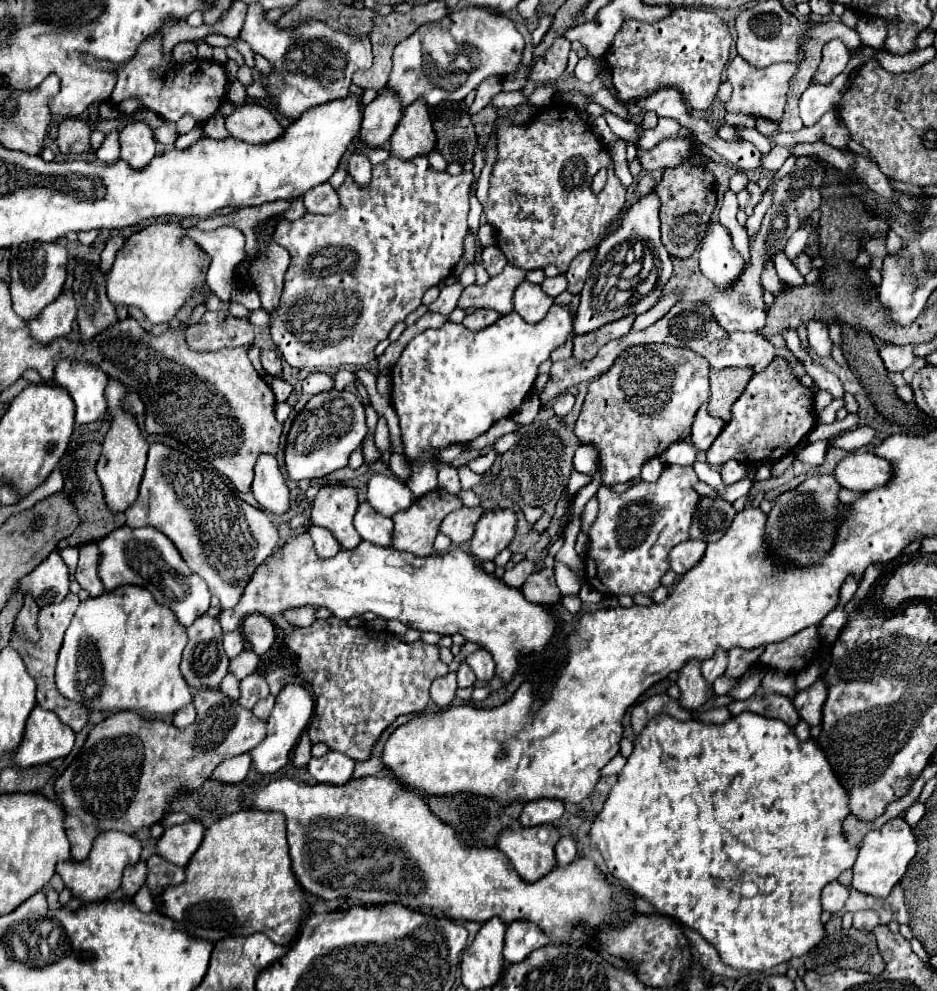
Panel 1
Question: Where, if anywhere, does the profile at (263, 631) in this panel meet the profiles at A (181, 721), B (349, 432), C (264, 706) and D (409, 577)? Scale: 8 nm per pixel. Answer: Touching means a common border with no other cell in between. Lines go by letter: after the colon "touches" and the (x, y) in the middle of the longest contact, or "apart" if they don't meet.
A: apart
B: apart
C: apart
D: touches (253, 613)

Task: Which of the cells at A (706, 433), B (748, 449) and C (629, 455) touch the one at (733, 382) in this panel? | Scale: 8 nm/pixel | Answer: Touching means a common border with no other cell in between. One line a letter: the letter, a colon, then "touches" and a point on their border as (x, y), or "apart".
A: touches (713, 415)
B: touches (738, 397)
C: touches (709, 383)

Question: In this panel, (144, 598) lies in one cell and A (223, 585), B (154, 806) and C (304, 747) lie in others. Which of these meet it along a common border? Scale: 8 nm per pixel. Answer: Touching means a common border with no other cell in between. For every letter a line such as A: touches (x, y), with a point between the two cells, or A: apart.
A: apart
B: touches (140, 713)
C: apart

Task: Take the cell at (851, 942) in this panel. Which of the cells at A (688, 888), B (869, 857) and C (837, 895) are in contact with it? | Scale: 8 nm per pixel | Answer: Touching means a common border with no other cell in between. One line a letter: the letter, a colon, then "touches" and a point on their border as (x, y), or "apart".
A: touches (818, 944)
B: apart
C: apart

